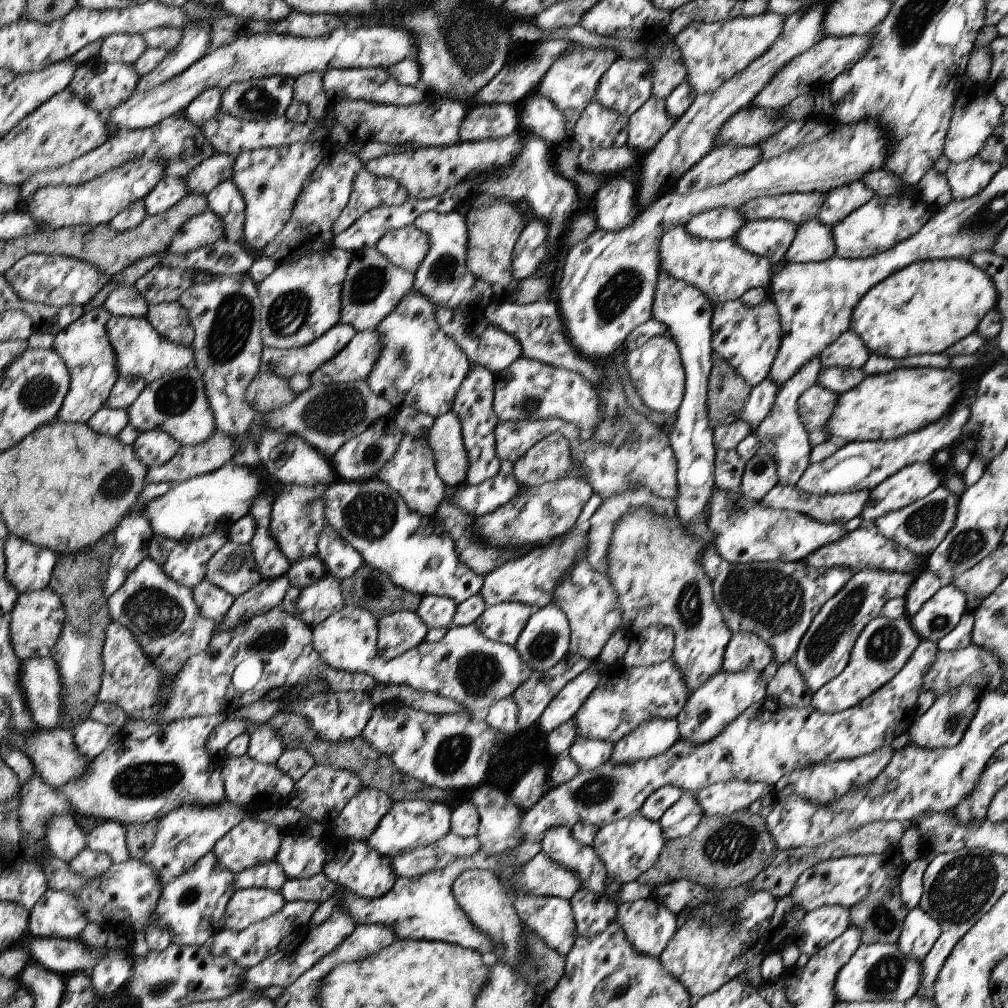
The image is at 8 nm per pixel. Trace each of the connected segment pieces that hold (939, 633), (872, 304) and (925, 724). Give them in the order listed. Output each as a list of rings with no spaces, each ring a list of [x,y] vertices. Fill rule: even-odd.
[[[949,583],[940,587],[913,617],[908,618],[922,641],[937,643],[960,622],[966,603],[965,594]]]
[[[928,259],[906,266],[875,284],[854,307],[850,330],[860,336],[868,350],[901,359],[921,354],[944,353],[955,342],[977,332],[979,322],[998,302],[998,291],[984,270],[964,259]]]
[[[962,685],[949,693],[936,697],[932,706],[922,716],[919,716],[908,729],[910,744],[929,751],[952,748],[957,745],[968,730],[980,696],[981,694],[978,694],[970,685]]]

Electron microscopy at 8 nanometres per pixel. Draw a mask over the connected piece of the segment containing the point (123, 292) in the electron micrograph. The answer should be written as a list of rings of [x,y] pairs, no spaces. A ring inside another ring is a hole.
[[[135,286],[120,287],[106,299],[104,305],[114,316],[146,318],[148,304]]]

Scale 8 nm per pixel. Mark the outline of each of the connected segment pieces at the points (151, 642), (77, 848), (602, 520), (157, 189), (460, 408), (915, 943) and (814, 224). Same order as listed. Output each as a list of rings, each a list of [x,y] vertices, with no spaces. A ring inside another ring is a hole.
[[[150,557],[142,560],[128,574],[125,583],[107,598],[106,610],[112,621],[134,632],[146,656],[170,679],[182,670],[191,656],[208,648],[215,632],[216,623],[201,615],[193,589],[166,576],[163,568]]]
[[[54,815],[49,820],[44,840],[46,848],[68,864],[87,844],[87,835],[74,821],[74,815]]]
[[[633,487],[631,490],[624,491],[619,495],[604,499],[598,510],[590,517],[589,530],[587,536],[589,537],[589,549],[587,550],[587,559],[590,566],[598,572],[605,575],[609,571],[609,560],[607,553],[609,552],[610,541],[616,526],[616,523],[632,508],[641,506],[650,507],[652,512],[658,515],[665,515],[666,517],[676,517],[675,501],[670,497],[660,498],[653,495],[647,487]]]
[[[165,177],[145,196],[145,213],[154,216],[172,208],[191,193],[186,188],[185,177]]]
[[[471,363],[452,403],[451,411],[460,425],[460,436],[469,460],[464,484],[477,485],[499,473],[501,460],[497,457],[494,429],[500,420],[493,409],[495,375],[488,368]]]
[[[918,906],[909,911],[902,926],[896,942],[899,949],[912,960],[921,961],[938,940],[940,924]]]
[[[814,218],[798,224],[784,260],[790,263],[820,262],[834,254],[835,240],[830,228],[818,218]]]

